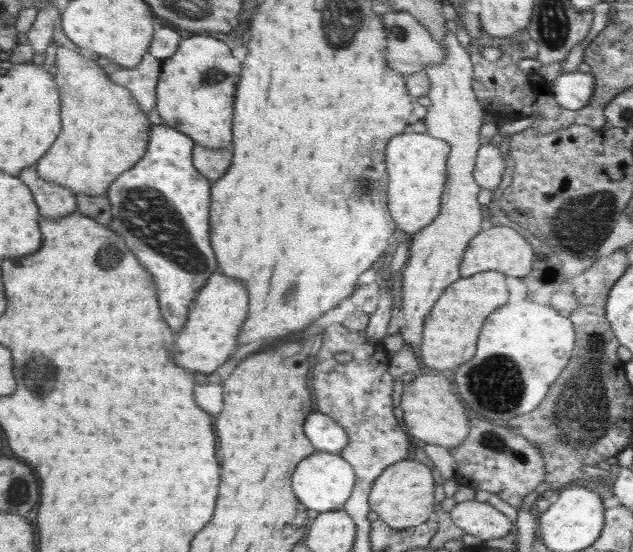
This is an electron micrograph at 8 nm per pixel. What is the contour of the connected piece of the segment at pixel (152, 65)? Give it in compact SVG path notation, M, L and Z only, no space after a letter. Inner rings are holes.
M145 54L139 65L131 68L122 67L104 56L100 56L96 63L101 65L113 82L131 91L142 111L149 113L158 105L158 83L163 62L156 56Z

